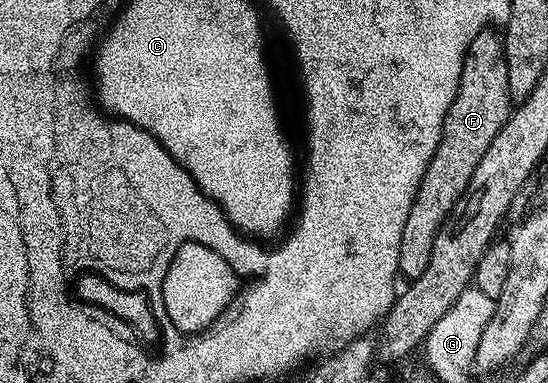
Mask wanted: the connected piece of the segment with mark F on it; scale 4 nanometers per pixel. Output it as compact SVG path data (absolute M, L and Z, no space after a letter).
M484 30L467 48L459 89L453 98L453 106L449 106L449 114L445 114L441 142L425 170L425 178L421 178L409 218L405 218L405 230L401 230L400 273L417 274L429 266L429 254L433 254L433 238L437 238L437 230L441 230L465 186L469 186L469 178L473 178L477 162L481 162L485 150L489 150L489 142L497 138L512 111L502 35L495 30Z

